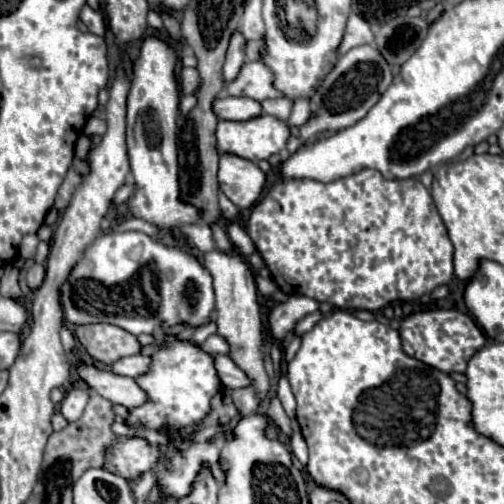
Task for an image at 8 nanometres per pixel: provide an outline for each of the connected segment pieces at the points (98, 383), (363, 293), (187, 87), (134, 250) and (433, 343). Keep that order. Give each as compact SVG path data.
M78 362L76 374L80 380L86 382L88 388L98 392L102 398L110 400L112 404L122 404L126 408L134 408L146 402L146 394L140 390L140 386L134 382L134 378L118 376L102 366Z
M362 170L358 174L350 174L346 178L338 178L334 182L314 182L308 178L290 178L290 180L276 180L274 186L270 188L270 192L254 206L250 218L248 218L248 236L252 238L256 250L262 254L270 274L274 276L274 282L278 284L278 288L286 294L302 294L302 296L310 296L316 298L320 302L330 302L336 308L346 308L346 310L370 310L376 312L396 300L416 300L426 292L432 292L436 286L440 284L448 284L454 276L454 264L452 264L452 242L446 234L446 228L440 220L440 214L434 206L434 200L430 196L430 192L424 188L424 184L416 178L408 178L402 182L394 182L394 180L386 180L382 178L382 174L378 174L378 170Z
M184 68L180 72L180 88L182 88L182 94L194 94L196 88L200 84L200 76L194 68Z
M108 232L100 234L84 250L74 270L70 270L66 282L60 286L60 304L64 320L72 326L108 322L138 336L152 334L158 322L164 322L164 326L174 326L180 320L186 320L190 326L206 324L214 310L214 288L210 272L184 248L176 244L166 246L142 232Z
M437 308L410 314L400 322L398 332L402 338L402 350L408 356L418 358L432 368L438 368L440 372L464 372L472 354L486 344L486 336L476 326L476 322L456 308Z

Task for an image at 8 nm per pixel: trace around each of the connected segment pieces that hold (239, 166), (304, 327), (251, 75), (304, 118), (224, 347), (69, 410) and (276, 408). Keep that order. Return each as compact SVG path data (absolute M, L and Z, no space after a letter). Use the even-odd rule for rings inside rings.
M222 154L218 182L228 200L240 210L246 210L260 200L266 186L266 174L250 160Z
M320 311L305 316L296 324L294 329L295 334L302 336L304 333L310 331L323 317L324 315Z
M246 62L238 74L238 78L230 84L226 84L228 96L246 96L252 100L268 100L268 98L280 98L282 94L276 92L272 86L272 72L266 68L264 62Z
M296 100L294 108L292 108L292 114L288 118L288 126L290 128L296 128L296 126L302 126L308 122L308 116L310 116L310 108L306 104L306 100Z
M218 334L211 335L201 346L205 352L211 354L220 353L229 356L229 345L226 340Z
M74 388L66 394L66 398L62 400L60 404L60 412L62 416L68 420L68 422L74 422L82 416L84 408L86 408L86 402L90 398L90 392L88 390L82 390L82 388Z
M274 396L273 399L271 399L267 415L270 418L270 422L278 426L283 434L291 436L293 434L291 419L285 413L280 400L277 398L277 396Z

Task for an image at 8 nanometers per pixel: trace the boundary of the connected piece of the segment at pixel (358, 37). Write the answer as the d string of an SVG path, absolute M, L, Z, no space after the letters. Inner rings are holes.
M350 14L348 24L346 24L346 34L342 38L338 52L346 54L350 48L356 48L362 44L372 44L372 42L374 42L374 34L372 34L369 23L364 18L360 18L358 14Z

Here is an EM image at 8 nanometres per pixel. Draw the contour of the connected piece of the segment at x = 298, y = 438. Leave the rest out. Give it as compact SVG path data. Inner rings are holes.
M297 431L291 437L291 448L295 457L303 464L306 465L309 459L308 448L302 433Z

